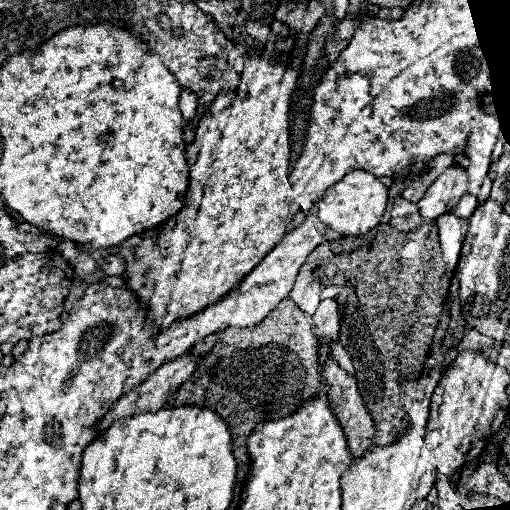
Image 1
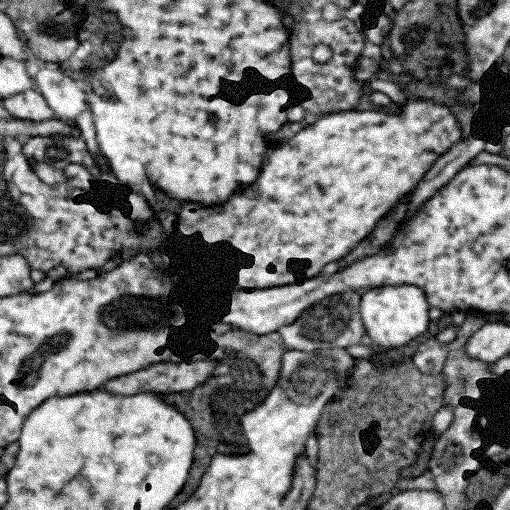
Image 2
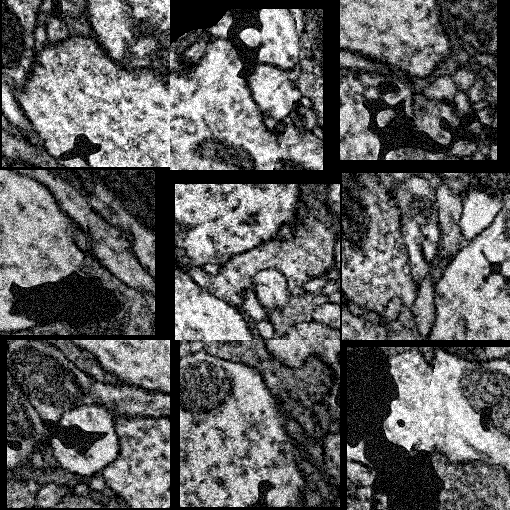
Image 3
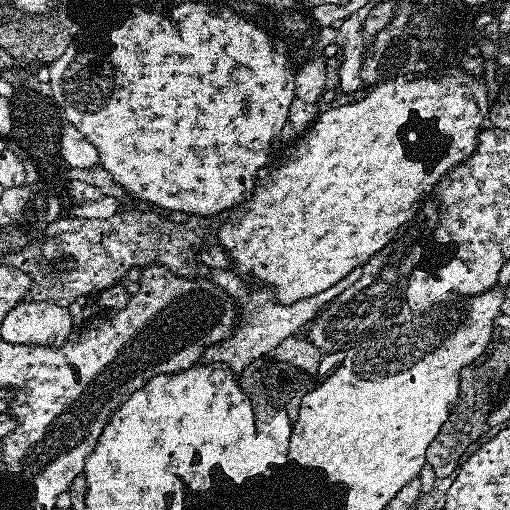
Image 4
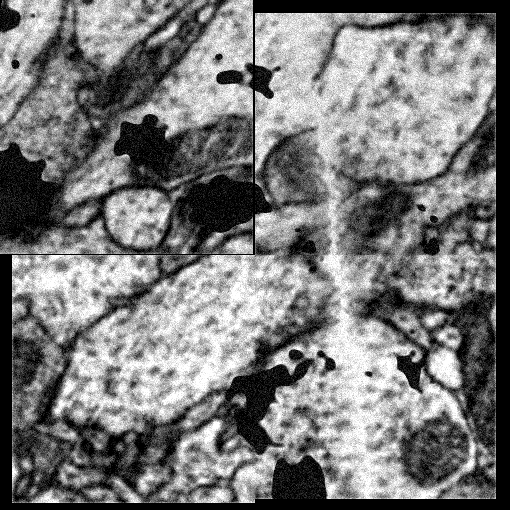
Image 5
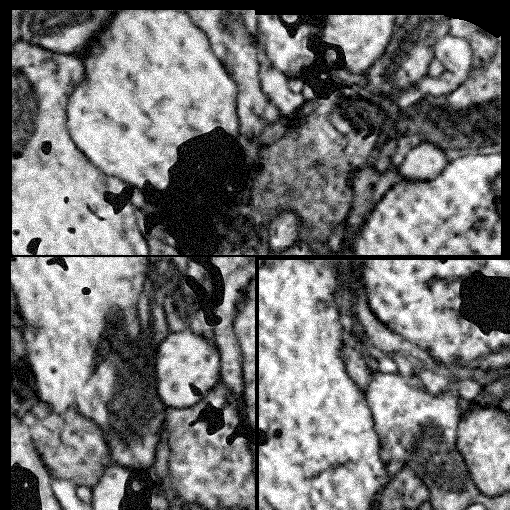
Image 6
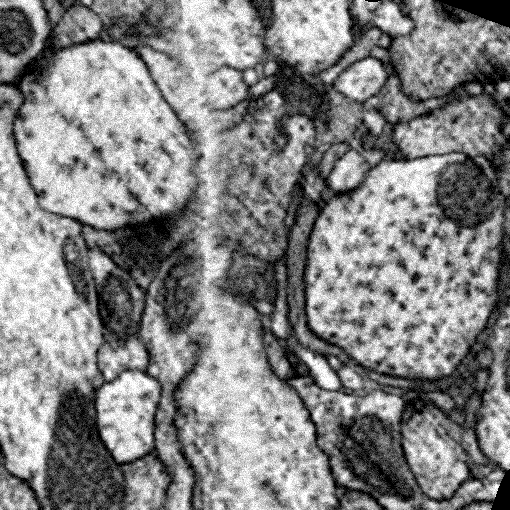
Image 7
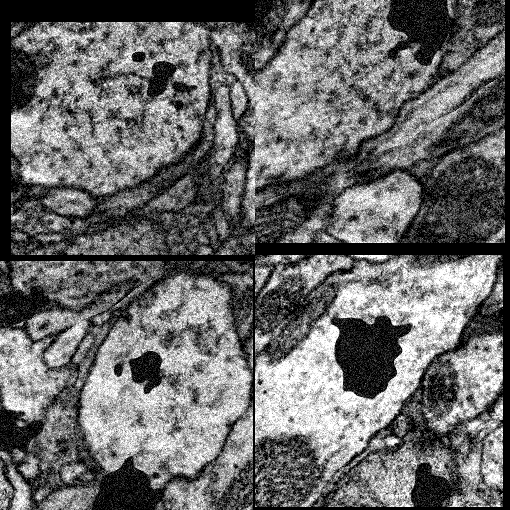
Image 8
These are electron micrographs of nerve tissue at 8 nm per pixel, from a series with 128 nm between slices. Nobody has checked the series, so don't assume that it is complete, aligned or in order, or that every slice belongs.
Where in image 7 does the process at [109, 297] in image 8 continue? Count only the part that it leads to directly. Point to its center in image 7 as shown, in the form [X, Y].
[226, 89]

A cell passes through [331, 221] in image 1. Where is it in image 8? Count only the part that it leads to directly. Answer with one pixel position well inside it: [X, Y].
[372, 216]

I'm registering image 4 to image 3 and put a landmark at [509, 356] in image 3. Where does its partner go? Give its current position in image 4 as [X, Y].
[327, 355]

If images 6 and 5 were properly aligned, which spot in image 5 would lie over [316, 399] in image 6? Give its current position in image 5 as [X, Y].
[183, 355]

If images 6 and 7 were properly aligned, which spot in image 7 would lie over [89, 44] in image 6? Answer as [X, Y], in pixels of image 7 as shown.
[25, 75]

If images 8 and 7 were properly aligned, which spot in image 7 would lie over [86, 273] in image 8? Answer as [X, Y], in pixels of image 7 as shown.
[243, 163]

